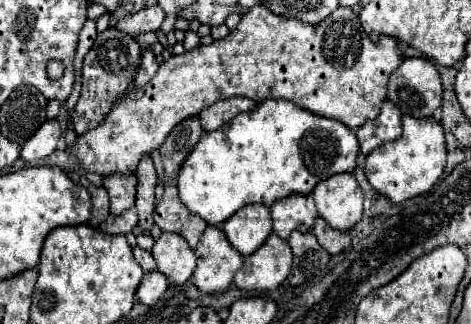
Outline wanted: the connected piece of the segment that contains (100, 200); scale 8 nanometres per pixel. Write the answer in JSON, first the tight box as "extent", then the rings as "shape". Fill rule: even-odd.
{"extent":[89,184,109,226],"shape":[[[89,184],[89,190],[93,194],[93,216],[91,216],[91,226],[99,226],[99,222],[109,214],[109,196],[105,188],[97,188]]]}

